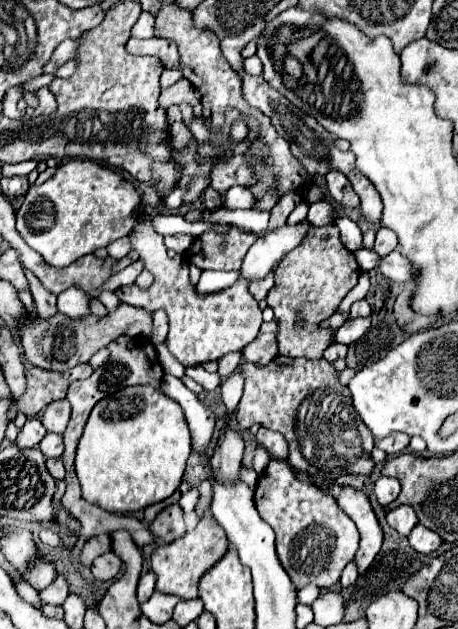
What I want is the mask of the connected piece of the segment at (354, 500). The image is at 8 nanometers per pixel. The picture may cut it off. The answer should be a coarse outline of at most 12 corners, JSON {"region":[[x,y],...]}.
{"region":[[301,472],[295,476],[329,496],[357,524],[361,542],[355,554],[363,574],[381,550],[383,530],[369,498],[339,484],[317,484]]}

